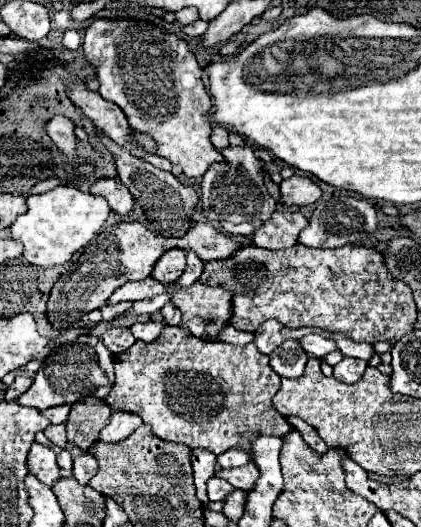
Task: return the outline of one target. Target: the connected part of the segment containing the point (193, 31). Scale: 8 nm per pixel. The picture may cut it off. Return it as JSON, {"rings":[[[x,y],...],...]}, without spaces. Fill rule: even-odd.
{"rings":[[[196,20],[196,22],[188,24],[188,26],[184,26],[184,32],[186,32],[190,38],[202,36],[206,30],[208,30],[208,22],[206,22],[206,20]]]}

